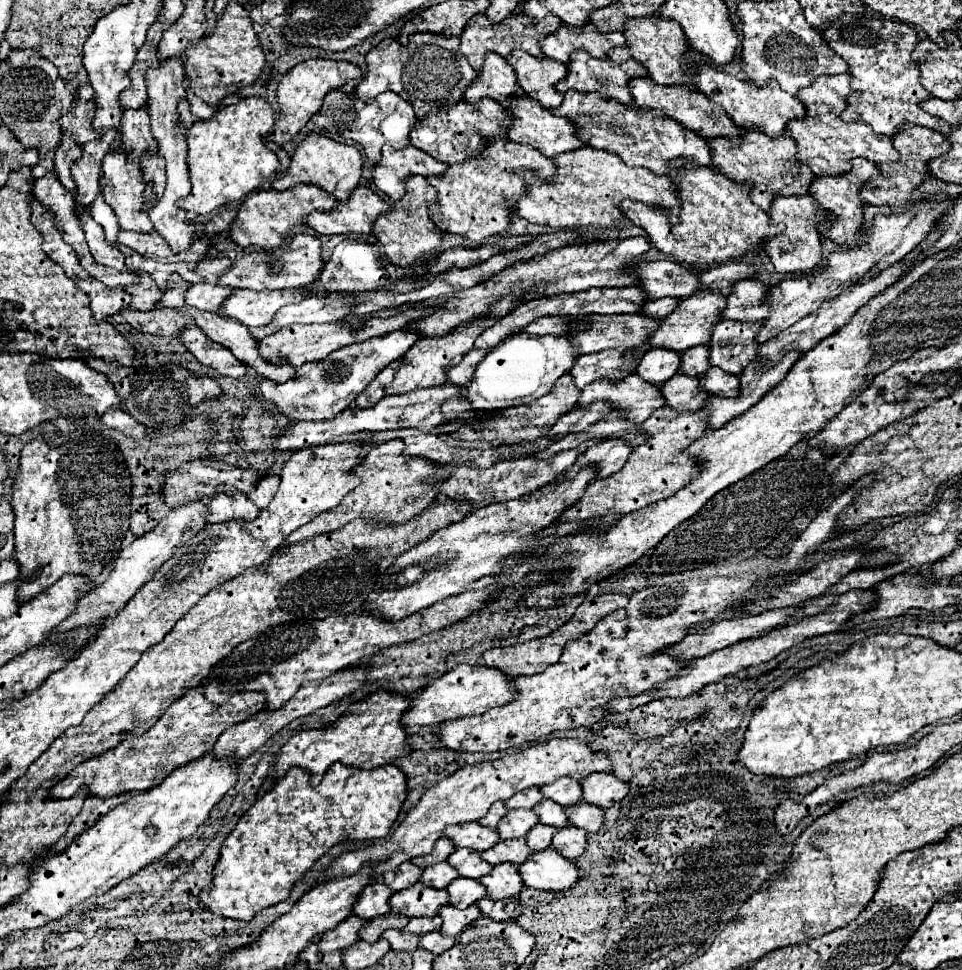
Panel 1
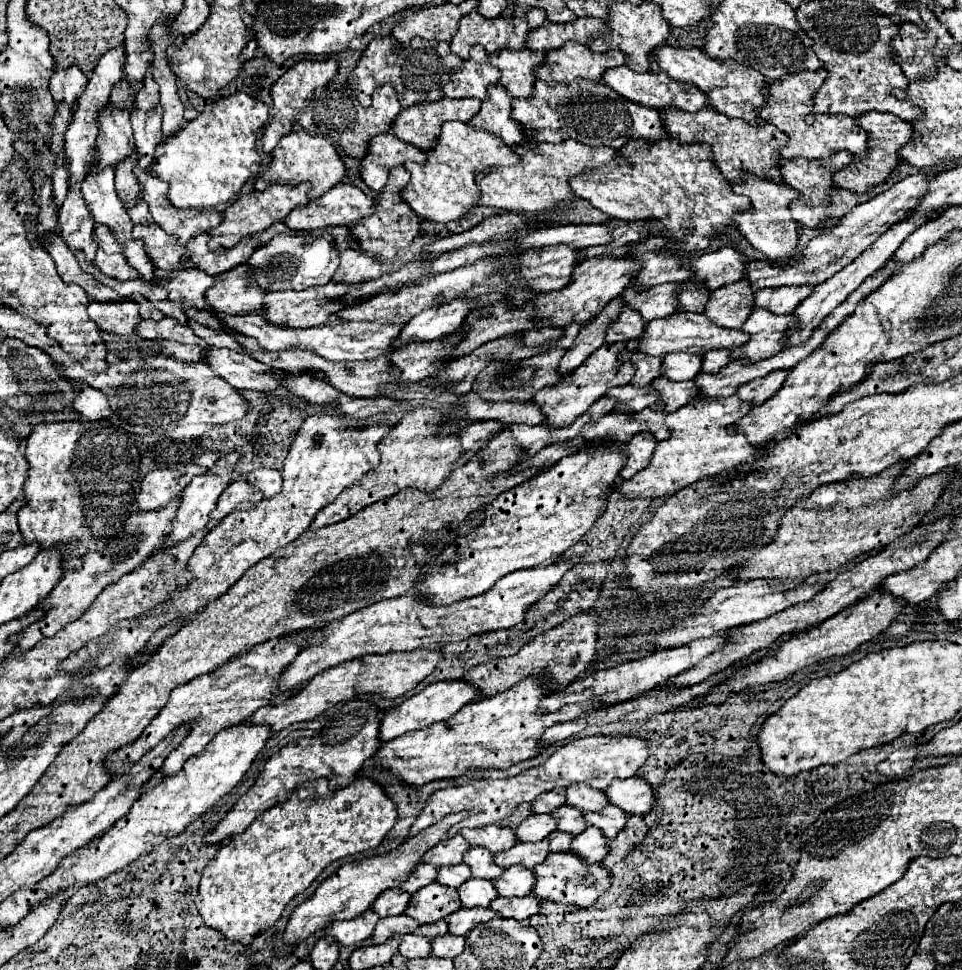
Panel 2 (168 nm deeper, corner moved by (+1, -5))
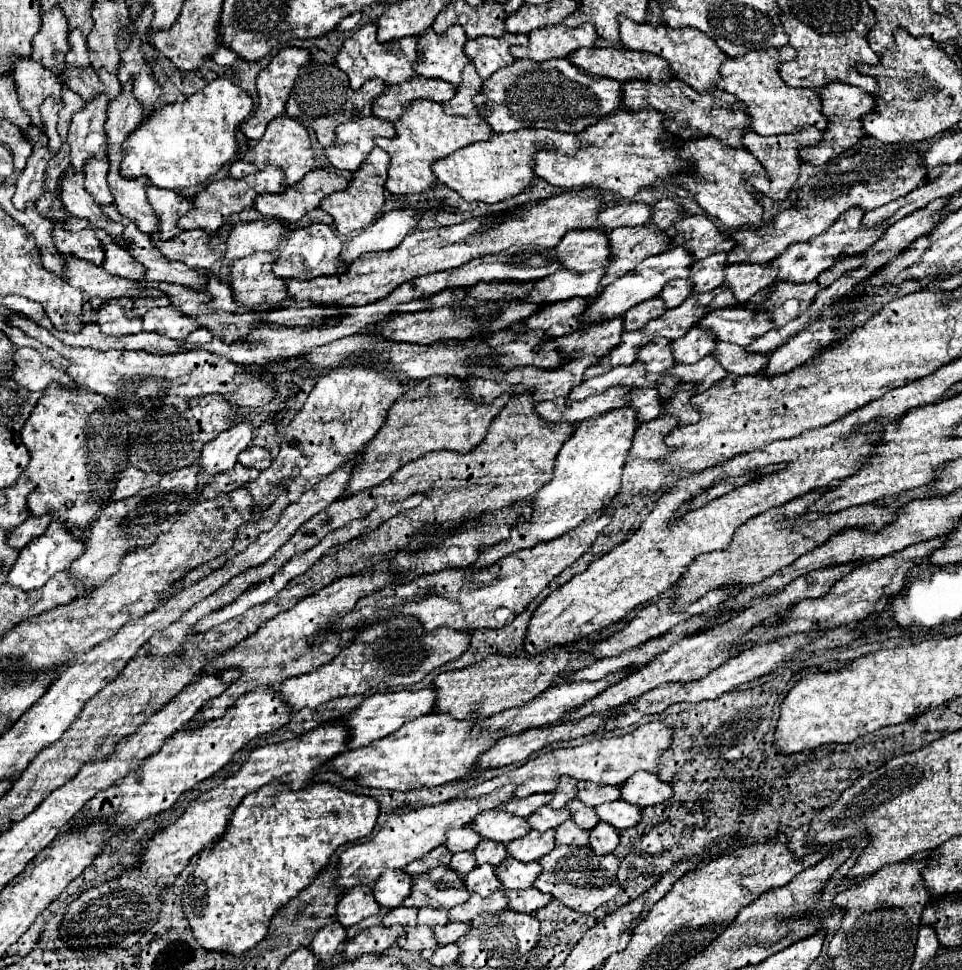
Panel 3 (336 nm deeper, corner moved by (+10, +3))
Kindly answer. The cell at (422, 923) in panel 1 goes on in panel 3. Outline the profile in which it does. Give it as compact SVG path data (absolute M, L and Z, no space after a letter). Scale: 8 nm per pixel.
M419 909L417 922L418 925L429 925L429 927L446 925L449 923L447 909Z

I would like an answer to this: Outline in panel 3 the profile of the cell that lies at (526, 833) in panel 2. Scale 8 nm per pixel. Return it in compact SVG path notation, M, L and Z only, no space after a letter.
M549 805L541 807L537 813L529 815L529 825L537 831L547 831L547 829L555 829L561 823L565 823L567 819L571 819L571 813L567 809L551 809Z

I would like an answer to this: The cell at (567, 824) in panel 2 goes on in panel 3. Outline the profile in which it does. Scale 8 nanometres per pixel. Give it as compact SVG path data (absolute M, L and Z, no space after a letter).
M573 799L567 809L571 811L573 821L575 821L579 827L583 827L583 829L593 829L593 827L601 821L601 819L597 817L595 809L593 809L593 807L587 807L587 805L581 803L579 799Z

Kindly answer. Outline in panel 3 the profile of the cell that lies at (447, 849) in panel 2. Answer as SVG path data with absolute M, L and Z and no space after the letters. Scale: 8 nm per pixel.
M459 827L449 831L449 839L445 841L445 845L455 853L459 853L459 851L473 851L479 845L479 841L481 835L475 833L471 827Z

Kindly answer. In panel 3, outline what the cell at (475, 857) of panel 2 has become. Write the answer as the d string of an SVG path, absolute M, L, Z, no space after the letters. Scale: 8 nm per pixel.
M483 839L477 847L475 847L475 857L477 857L477 865L483 863L491 863L491 865L501 865L509 855L505 851L505 843L495 843L489 839Z

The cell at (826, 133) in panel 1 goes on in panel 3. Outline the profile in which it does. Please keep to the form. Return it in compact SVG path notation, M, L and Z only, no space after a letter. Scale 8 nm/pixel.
M783 45L779 49L767 47L759 51L747 51L743 57L729 57L719 73L721 81L717 87L723 91L735 95L735 103L731 109L743 109L751 117L751 129L759 135L781 135L781 133L795 133L805 125L813 125L819 131L825 131L827 119L821 115L821 101L811 89L793 89L785 85L785 81L777 75L777 65L779 61L789 61L795 59L797 53L793 47Z

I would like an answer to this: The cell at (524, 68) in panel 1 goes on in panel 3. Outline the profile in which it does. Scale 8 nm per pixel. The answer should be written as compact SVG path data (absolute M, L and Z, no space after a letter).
M505 31L501 37L467 39L465 55L473 61L481 79L489 79L489 75L493 75L493 71L497 71L499 67L513 63L509 47L511 45L525 45L525 43L529 43L527 35Z

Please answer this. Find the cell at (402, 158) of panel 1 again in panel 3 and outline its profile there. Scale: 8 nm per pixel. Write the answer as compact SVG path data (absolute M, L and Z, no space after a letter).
M375 115L341 123L335 129L333 147L325 147L327 161L339 171L357 171L373 149L375 137L393 137L393 123L377 119Z

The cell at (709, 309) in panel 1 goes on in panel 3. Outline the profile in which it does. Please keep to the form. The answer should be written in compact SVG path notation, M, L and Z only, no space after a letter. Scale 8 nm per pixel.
M735 263L727 267L727 281L725 285L733 289L737 301L745 305L757 291L769 287L777 277L777 267L769 265L749 265L749 263Z

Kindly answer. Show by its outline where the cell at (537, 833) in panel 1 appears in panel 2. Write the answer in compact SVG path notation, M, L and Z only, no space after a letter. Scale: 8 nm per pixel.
M552 831L548 835L548 841L550 841L550 851L568 851L570 849L570 839L572 835L570 833L562 833L562 831Z

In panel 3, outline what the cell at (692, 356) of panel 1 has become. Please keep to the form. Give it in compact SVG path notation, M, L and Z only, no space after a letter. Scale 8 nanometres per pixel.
M719 341L713 355L717 355L717 361L729 369L729 373L735 375L755 375L765 371L769 363L769 353L747 353L745 347L733 345L733 343L723 343Z

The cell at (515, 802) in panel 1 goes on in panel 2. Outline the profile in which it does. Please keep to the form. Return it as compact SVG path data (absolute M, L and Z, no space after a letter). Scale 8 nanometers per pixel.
M554 789L554 791L546 791L542 795L538 795L530 805L532 805L532 813L550 813L552 809L564 805L564 789Z

